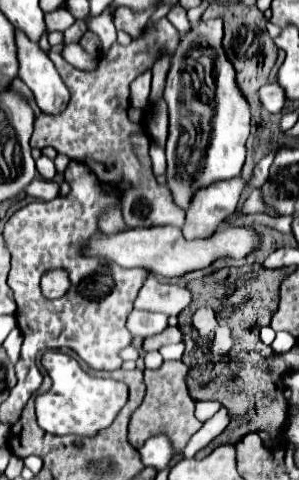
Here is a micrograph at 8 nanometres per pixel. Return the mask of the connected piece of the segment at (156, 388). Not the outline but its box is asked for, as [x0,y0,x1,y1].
[128,360,202,448]

